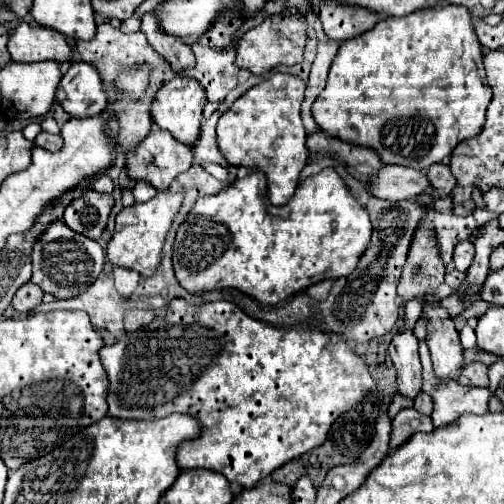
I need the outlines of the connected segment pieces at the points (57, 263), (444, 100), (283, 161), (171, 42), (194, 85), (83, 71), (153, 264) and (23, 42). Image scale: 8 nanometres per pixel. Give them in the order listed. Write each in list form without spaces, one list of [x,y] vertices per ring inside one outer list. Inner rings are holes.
[[[55,219],[35,241],[31,263],[33,263],[31,281],[35,285],[39,285],[45,293],[51,293],[57,299],[69,299],[85,293],[87,287],[99,277],[99,273],[103,271],[105,253],[97,241],[71,231],[63,223],[63,219]]]
[[[443,5],[443,7],[429,7],[429,9],[419,9],[413,11],[411,15],[405,17],[385,17],[379,19],[379,23],[365,31],[363,35],[355,37],[355,39],[347,39],[341,43],[331,69],[329,69],[329,77],[327,77],[327,85],[323,89],[323,93],[315,99],[313,103],[313,117],[317,121],[319,127],[323,127],[323,131],[347,141],[347,143],[355,143],[361,147],[369,147],[375,149],[381,157],[383,163],[397,163],[397,165],[405,165],[405,167],[415,167],[415,169],[429,169],[429,165],[443,161],[445,157],[451,155],[453,147],[457,147],[461,141],[475,137],[485,123],[485,111],[487,105],[491,103],[491,87],[485,81],[485,69],[483,69],[483,49],[479,45],[479,39],[475,35],[473,29],[473,21],[471,21],[471,13],[467,11],[467,7],[459,7],[459,5]]]
[[[275,73],[271,79],[251,87],[241,95],[229,111],[219,117],[217,143],[221,153],[231,165],[257,167],[267,175],[269,201],[273,205],[285,205],[295,187],[301,169],[307,161],[305,127],[301,123],[301,101],[305,93],[305,81],[297,75]]]
[[[149,11],[149,13],[145,13],[141,17],[141,31],[145,33],[149,45],[171,63],[173,71],[181,71],[185,67],[193,67],[195,65],[195,57],[193,57],[191,45],[187,45],[185,41],[181,41],[175,35],[163,33],[157,17],[159,15],[155,11]]]
[[[177,75],[171,81],[163,83],[163,87],[157,93],[153,107],[151,107],[153,123],[157,123],[161,129],[169,131],[177,141],[181,141],[185,145],[193,145],[195,139],[199,137],[199,121],[201,121],[201,111],[203,111],[205,103],[207,103],[207,99],[205,99],[205,91],[203,91],[201,83],[197,79]]]
[[[73,61],[57,87],[57,101],[71,117],[101,113],[107,107],[107,95],[95,65]]]
[[[165,189],[165,191],[157,191],[157,195],[145,203],[133,203],[131,207],[121,209],[119,215],[115,217],[115,233],[107,245],[107,259],[115,267],[129,267],[145,277],[153,275],[161,265],[163,243],[173,225],[175,215],[179,213],[183,199],[185,199],[185,191]]]
[[[29,23],[17,25],[17,29],[9,37],[7,49],[11,61],[21,61],[21,63],[71,59],[71,47],[67,45],[67,39],[59,31]]]

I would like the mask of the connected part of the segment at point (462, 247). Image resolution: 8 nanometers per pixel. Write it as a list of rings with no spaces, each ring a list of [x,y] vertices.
[[[469,239],[457,243],[455,251],[453,251],[453,265],[455,265],[455,269],[467,271],[469,265],[471,265],[471,259],[473,259],[473,243]]]

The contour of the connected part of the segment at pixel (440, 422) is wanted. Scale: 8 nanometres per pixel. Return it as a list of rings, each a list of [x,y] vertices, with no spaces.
[[[419,343],[421,353],[421,365],[423,365],[423,387],[421,391],[429,393],[433,397],[433,425],[443,427],[453,421],[457,421],[463,413],[475,413],[483,415],[489,411],[489,399],[493,395],[487,387],[465,387],[457,381],[445,381],[441,383],[435,379],[433,369],[429,365],[429,349],[427,343]]]

